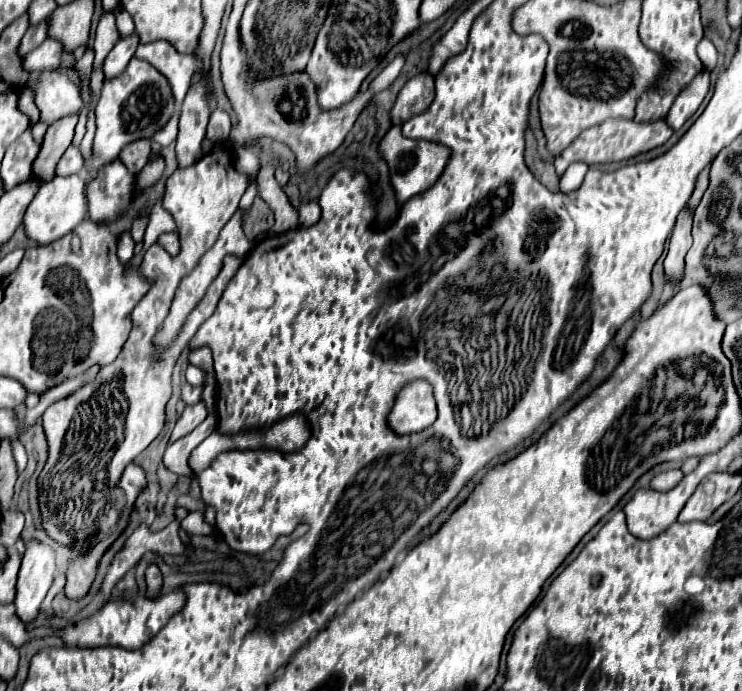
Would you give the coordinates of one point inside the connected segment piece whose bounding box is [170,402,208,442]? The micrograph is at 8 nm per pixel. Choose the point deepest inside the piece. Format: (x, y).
(192, 416)

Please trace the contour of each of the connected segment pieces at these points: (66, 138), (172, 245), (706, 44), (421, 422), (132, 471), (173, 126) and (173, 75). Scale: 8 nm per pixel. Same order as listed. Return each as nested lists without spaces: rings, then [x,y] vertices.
[[[78,114],[60,118],[52,126],[48,126],[40,152],[32,164],[32,176],[36,176],[36,180],[40,180],[40,184],[54,176],[54,168],[56,168],[60,156],[64,154],[64,148],[68,148],[68,144],[74,138],[76,122],[78,122]]]
[[[164,232],[164,234],[160,234],[158,244],[164,246],[166,252],[170,252],[170,254],[176,254],[178,248],[180,248],[180,244],[178,244],[178,234],[176,234],[176,232]]]
[[[708,38],[700,40],[700,44],[698,44],[698,58],[700,58],[704,68],[714,68],[716,66],[718,50],[716,50],[716,46]]]
[[[412,382],[400,390],[396,404],[388,416],[388,424],[396,434],[412,434],[428,428],[436,420],[436,402],[428,382]]]
[[[130,464],[122,478],[118,480],[118,486],[124,488],[124,494],[126,498],[136,498],[138,492],[146,486],[146,476],[144,476],[144,470],[138,466],[138,464]]]
[[[178,112],[172,116],[172,120],[170,120],[170,122],[160,130],[160,132],[156,132],[154,142],[160,144],[160,146],[164,148],[164,146],[168,146],[170,142],[176,140],[176,132],[178,132]]]
[[[156,40],[154,44],[138,44],[136,56],[150,62],[170,80],[176,106],[181,106],[190,86],[190,78],[198,70],[198,60],[194,56],[176,52],[166,40]]]

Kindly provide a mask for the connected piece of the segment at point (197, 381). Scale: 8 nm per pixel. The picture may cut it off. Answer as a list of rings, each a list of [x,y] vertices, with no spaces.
[[[189,364],[186,369],[186,380],[193,386],[204,386],[205,374],[199,367]]]

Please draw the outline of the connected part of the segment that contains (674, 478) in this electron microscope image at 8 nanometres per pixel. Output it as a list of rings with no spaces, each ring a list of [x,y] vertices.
[[[668,470],[668,472],[660,472],[650,480],[650,488],[658,490],[658,492],[668,492],[672,490],[680,480],[682,480],[682,472],[680,470]]]

